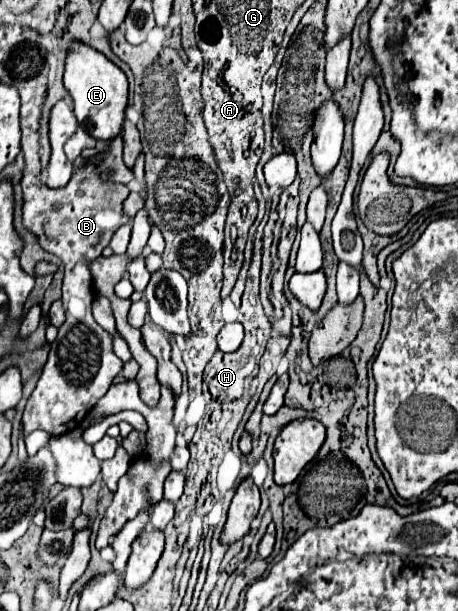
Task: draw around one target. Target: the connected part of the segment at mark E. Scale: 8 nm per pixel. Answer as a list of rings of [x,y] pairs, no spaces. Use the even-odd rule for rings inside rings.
[[[71,41],[65,61],[65,75],[63,75],[65,89],[73,99],[73,111],[79,125],[95,139],[111,141],[121,133],[125,105],[127,105],[127,77],[125,73],[109,61],[103,53],[89,47],[83,41]]]

